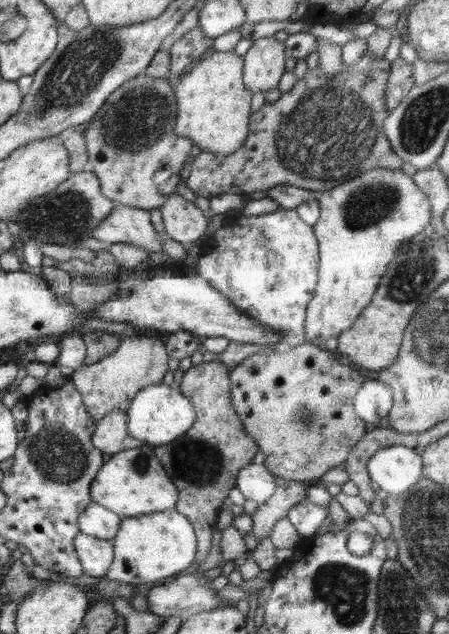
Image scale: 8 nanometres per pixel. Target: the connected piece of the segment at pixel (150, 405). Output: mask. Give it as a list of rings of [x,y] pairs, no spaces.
[[[164,383],[142,388],[133,400],[130,400],[125,413],[128,416],[126,426],[128,435],[157,446],[167,444],[185,434],[196,419],[196,412],[189,397],[181,393],[179,387]]]

